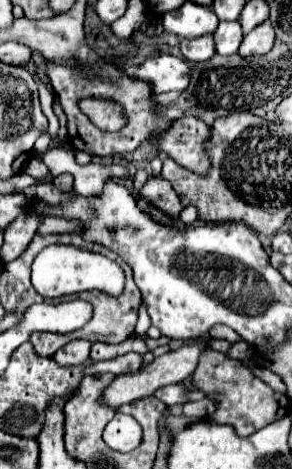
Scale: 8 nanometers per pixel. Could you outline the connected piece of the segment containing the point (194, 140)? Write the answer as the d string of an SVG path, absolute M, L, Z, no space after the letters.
M183 116L175 120L175 126L167 134L161 134L157 148L159 152L171 156L183 168L203 176L211 168L209 154L205 152L205 140L209 138L211 130L205 122Z

